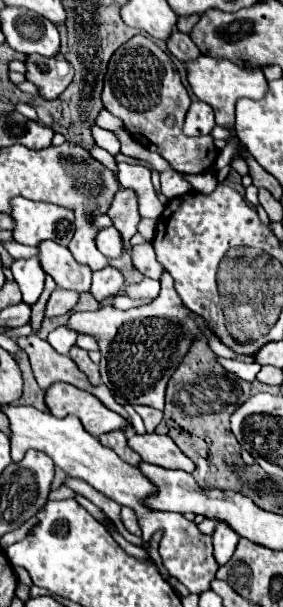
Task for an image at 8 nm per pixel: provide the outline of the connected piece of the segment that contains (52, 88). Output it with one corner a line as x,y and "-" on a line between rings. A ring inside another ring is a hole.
30,54
26,60
26,68
26,80
36,84
40,88
40,96
48,100
60,96
70,84
70,78
74,76
72,66
62,54
58,54
56,58

